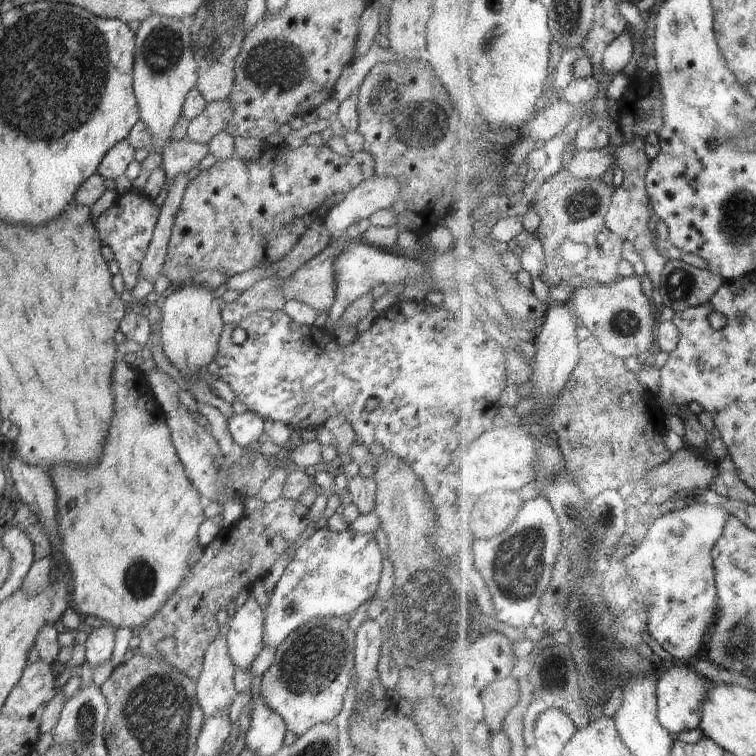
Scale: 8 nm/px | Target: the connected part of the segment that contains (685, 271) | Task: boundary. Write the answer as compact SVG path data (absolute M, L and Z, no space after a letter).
M683 260L668 261L660 286L664 300L663 306L672 308L677 314L692 307L707 305L726 284L727 281L711 269L700 269Z

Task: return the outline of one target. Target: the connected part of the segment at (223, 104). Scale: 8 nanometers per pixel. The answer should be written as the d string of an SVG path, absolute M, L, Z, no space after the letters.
M229 98L206 104L200 116L190 120L187 136L198 144L209 144L214 135L226 130L233 117L233 108Z

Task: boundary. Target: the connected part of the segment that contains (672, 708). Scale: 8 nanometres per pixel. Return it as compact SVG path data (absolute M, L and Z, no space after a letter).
M675 664L663 670L659 679L659 716L673 736L687 730L696 730L703 725L704 702L708 702L708 694L712 694L713 688L712 680L689 666Z

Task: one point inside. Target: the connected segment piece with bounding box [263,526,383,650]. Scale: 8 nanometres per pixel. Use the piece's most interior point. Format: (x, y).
(333, 573)

